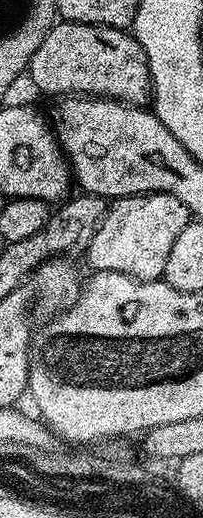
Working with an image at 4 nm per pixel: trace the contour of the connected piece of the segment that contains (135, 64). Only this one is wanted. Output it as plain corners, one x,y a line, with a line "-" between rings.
58,21
35,48
27,78
45,94
57,96
104,96
130,104
145,104
151,98
149,61
132,33
110,26

